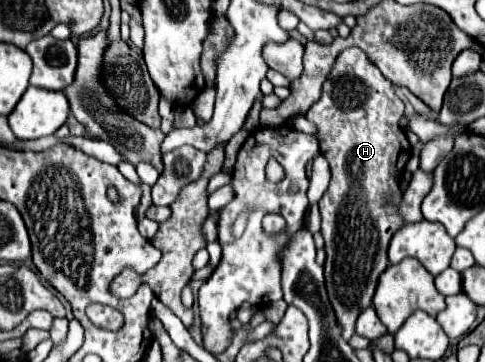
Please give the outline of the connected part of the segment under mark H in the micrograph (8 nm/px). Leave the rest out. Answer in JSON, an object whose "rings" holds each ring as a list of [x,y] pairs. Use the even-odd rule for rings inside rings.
{"rings":[[[350,47],[337,57],[327,81],[323,83],[321,99],[305,113],[305,117],[317,125],[321,153],[331,165],[331,185],[319,201],[319,211],[321,211],[321,233],[325,237],[327,251],[325,283],[329,301],[335,309],[337,323],[341,323],[345,341],[349,341],[349,337],[355,333],[355,321],[361,315],[361,311],[371,305],[377,279],[389,265],[387,247],[393,233],[405,225],[397,211],[401,201],[401,195],[397,195],[399,179],[409,159],[409,141],[399,125],[403,109],[405,105],[395,95],[393,83],[383,77],[377,65],[373,65],[361,49]],[[385,195],[397,195],[397,203],[385,203]]]}

